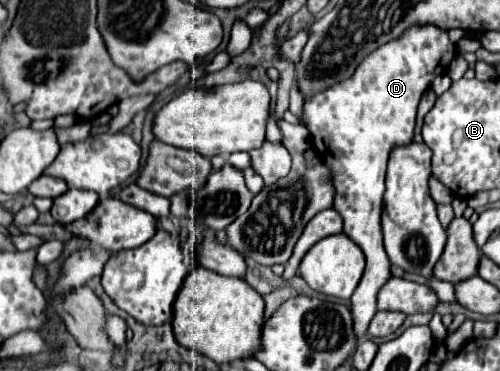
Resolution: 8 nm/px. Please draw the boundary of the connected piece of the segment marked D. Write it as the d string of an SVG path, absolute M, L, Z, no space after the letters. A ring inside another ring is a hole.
M433 25L409 27L399 39L375 49L357 67L351 79L305 101L303 123L313 135L317 155L333 171L333 185L337 191L333 207L345 221L343 233L351 237L367 257L365 273L351 297L357 337L363 337L367 331L369 321L377 313L377 293L391 277L391 263L383 249L381 233L385 171L391 149L411 143L419 99L437 75L447 73L455 53L455 45L441 29Z

